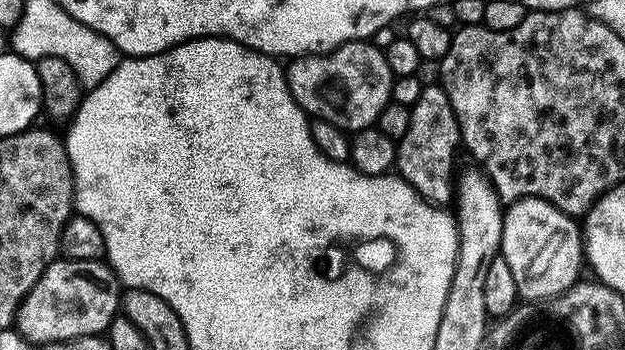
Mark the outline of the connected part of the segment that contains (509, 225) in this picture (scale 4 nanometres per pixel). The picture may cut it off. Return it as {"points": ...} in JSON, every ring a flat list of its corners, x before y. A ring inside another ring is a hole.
{"points":[[519,199,503,212,503,236,501,237,501,257,513,269,513,281,517,281,520,300,528,299,539,303,542,299,554,301,567,294,570,287,580,282,579,270,585,267,585,239,574,218,557,209,544,199]]}

